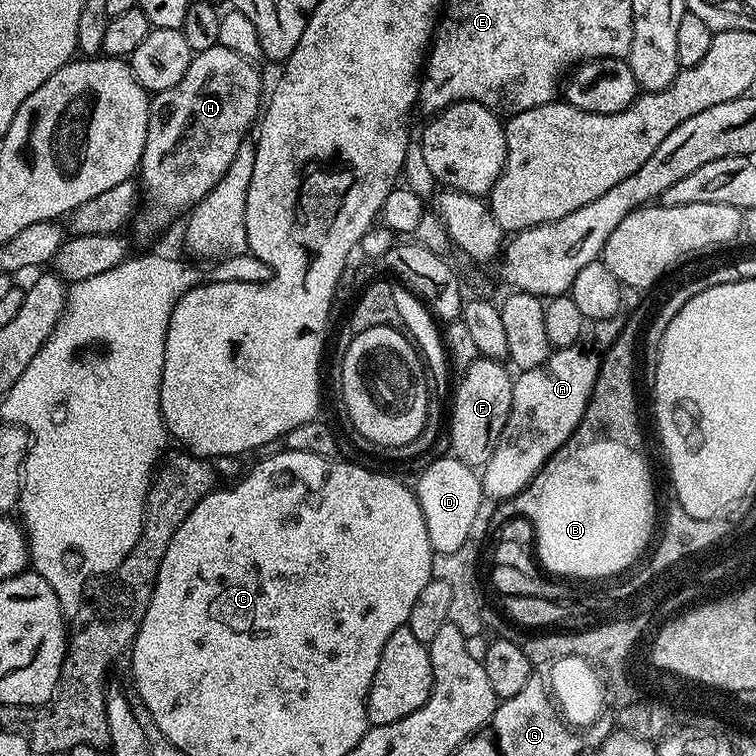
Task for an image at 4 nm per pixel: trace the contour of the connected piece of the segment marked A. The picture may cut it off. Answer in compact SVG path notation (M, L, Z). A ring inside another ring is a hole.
M574 343L568 348L555 349L543 368L520 372L513 379L512 405L506 418L506 426L502 430L494 454L490 454L490 458L479 473L480 487L489 501L492 499L492 502L499 502L518 495L532 481L534 474L538 474L540 467L568 441L572 431L580 425L580 419L590 402L590 394L594 390L594 382L600 369L600 356L591 347L588 347L589 349L580 347L579 343Z

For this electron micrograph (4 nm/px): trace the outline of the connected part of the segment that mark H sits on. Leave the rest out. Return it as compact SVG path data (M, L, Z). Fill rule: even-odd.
M219 46L210 50L202 50L193 55L190 66L186 70L186 74L182 78L182 82L178 82L174 86L170 86L170 90L162 90L155 93L151 97L148 106L148 129L146 130L146 146L142 150L142 158L138 169L138 184L142 189L142 203L139 205L138 211L130 221L130 228L133 228L138 235L144 240L152 240L159 234L163 228L168 228L172 224L175 216L183 217L185 213L191 210L200 200L206 198L218 181L226 174L230 168L231 162L238 151L239 144L249 137L248 130L257 123L258 117L262 112L262 96L260 100L260 72L253 61L242 58L238 54L234 54L234 50L226 50Z

